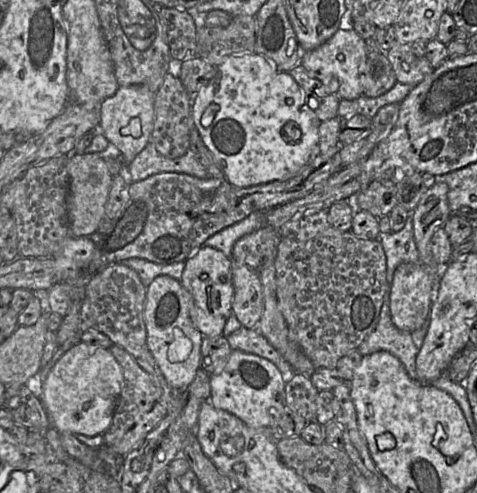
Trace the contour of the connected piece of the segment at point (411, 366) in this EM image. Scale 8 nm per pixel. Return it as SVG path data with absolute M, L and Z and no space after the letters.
M389 292L385 293L376 328L358 347L358 351L363 356L381 350L396 356L404 365L408 375L412 379L419 380L416 369L416 357L419 349L414 344L411 332L401 330L393 323Z

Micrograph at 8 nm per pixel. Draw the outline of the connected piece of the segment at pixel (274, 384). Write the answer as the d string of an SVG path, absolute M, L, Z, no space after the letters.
M232 350L222 371L210 376L210 402L253 429L269 429L285 406L285 382L279 369L257 355Z

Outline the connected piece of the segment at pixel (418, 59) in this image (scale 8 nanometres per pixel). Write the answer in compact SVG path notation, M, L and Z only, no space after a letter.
M395 41L386 55L400 83L415 86L434 69L425 56L417 56L412 52L410 44Z

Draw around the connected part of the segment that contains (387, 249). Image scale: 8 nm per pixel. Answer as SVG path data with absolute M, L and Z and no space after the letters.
M408 211L405 225L395 232L380 232L381 242L387 259L387 282L392 283L396 268L402 263L420 263L419 252L413 234L413 211Z

